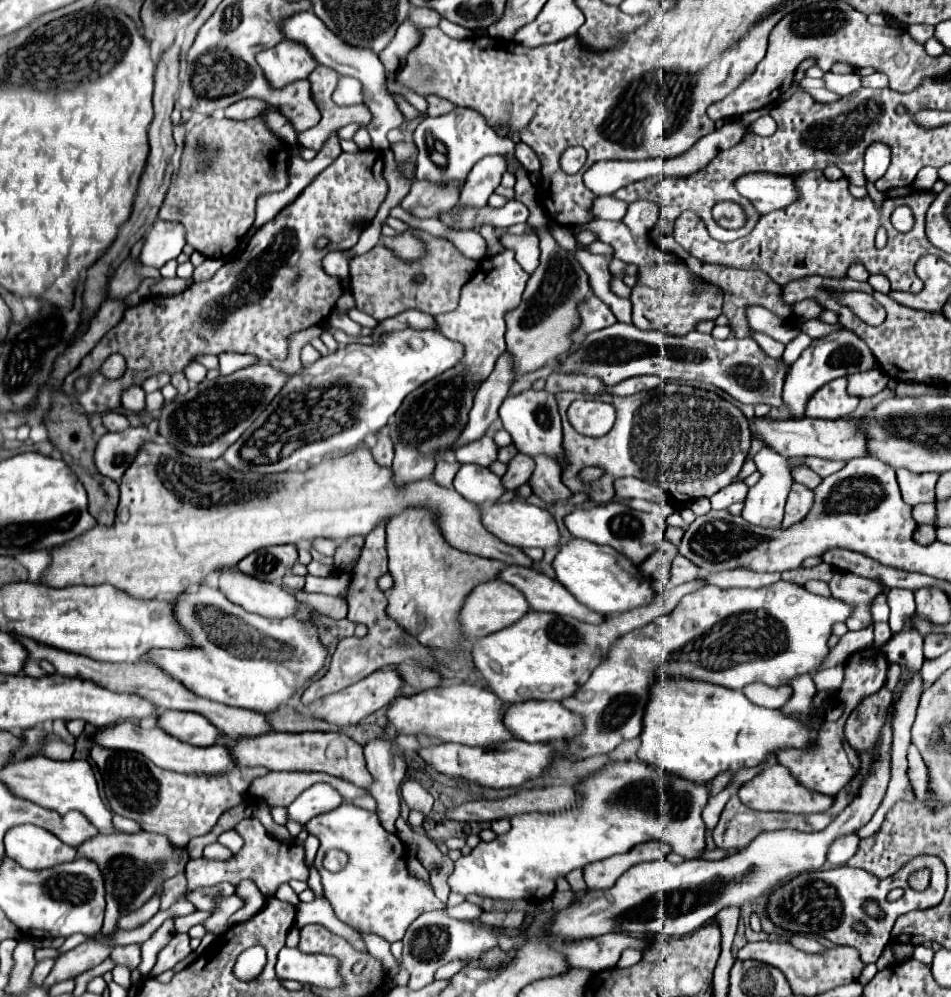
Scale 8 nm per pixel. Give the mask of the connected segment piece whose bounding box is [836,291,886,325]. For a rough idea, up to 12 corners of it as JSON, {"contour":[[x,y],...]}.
{"contour":[[860,291],[836,295],[846,299],[864,323],[880,325],[884,307],[872,295]]}

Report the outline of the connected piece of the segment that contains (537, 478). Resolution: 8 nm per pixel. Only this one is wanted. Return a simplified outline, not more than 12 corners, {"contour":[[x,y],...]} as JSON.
{"contour":[[536,457],[532,491],[546,503],[568,501],[572,491],[560,481],[560,467]]}

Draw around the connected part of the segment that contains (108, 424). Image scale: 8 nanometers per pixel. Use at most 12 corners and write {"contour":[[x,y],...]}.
{"contour":[[104,413],[102,425],[108,431],[128,429],[128,419],[120,413]]}

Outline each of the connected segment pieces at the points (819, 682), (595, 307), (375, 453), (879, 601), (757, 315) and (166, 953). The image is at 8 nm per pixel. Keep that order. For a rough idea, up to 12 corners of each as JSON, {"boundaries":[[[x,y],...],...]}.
{"boundaries":[[[844,665],[818,671],[814,679],[818,693],[838,689]],[[596,295],[580,303],[582,323],[572,335],[584,335],[616,323],[612,309]],[[382,437],[372,449],[378,465],[390,467],[394,449],[390,437]],[[886,595],[872,603],[874,621],[888,621]],[[760,305],[746,307],[750,329],[784,345],[800,333],[800,325]],[[176,933],[158,953],[150,975],[156,977],[172,969],[190,955],[188,933]]]}

